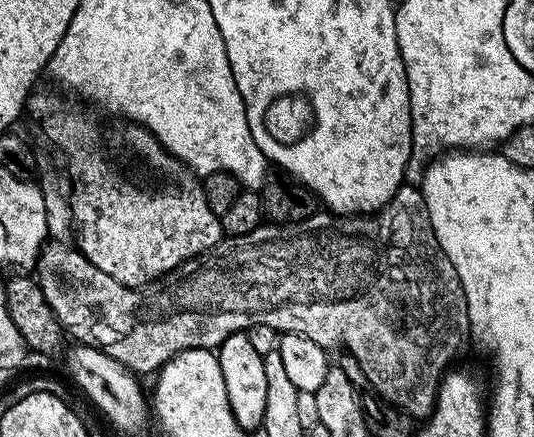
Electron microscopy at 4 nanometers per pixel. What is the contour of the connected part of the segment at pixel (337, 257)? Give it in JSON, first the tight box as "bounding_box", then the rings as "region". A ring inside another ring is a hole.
{"bounding_box":[36,185,470,420],"region":[[[403,185],[399,187],[398,192],[392,197],[392,201],[388,201],[388,205],[384,205],[382,210],[376,211],[372,215],[322,214],[316,213],[299,223],[263,225],[244,237],[236,237],[235,239],[223,237],[210,251],[203,251],[197,258],[187,258],[173,271],[167,272],[162,278],[146,284],[145,287],[124,285],[120,281],[116,281],[116,277],[108,277],[108,273],[96,269],[96,265],[90,263],[82,255],[82,252],[73,246],[50,241],[43,246],[42,254],[39,255],[36,264],[38,288],[44,293],[44,297],[52,309],[52,313],[57,317],[58,324],[62,326],[63,332],[67,336],[71,335],[71,340],[102,351],[108,357],[115,358],[133,373],[157,372],[169,359],[176,357],[182,351],[191,351],[201,347],[217,349],[228,337],[249,332],[255,325],[268,325],[273,331],[279,333],[308,337],[308,341],[316,341],[316,345],[327,349],[346,347],[342,349],[345,354],[356,357],[360,369],[364,369],[364,377],[369,386],[373,387],[393,407],[409,415],[411,419],[425,420],[434,411],[438,385],[442,382],[444,372],[451,366],[449,363],[465,349],[466,343],[468,344],[470,322],[468,321],[468,305],[464,297],[464,289],[460,285],[460,277],[456,273],[452,261],[448,261],[444,249],[440,249],[440,241],[436,241],[436,233],[432,229],[432,221],[428,217],[428,205],[424,201],[421,190],[417,186]]]}

